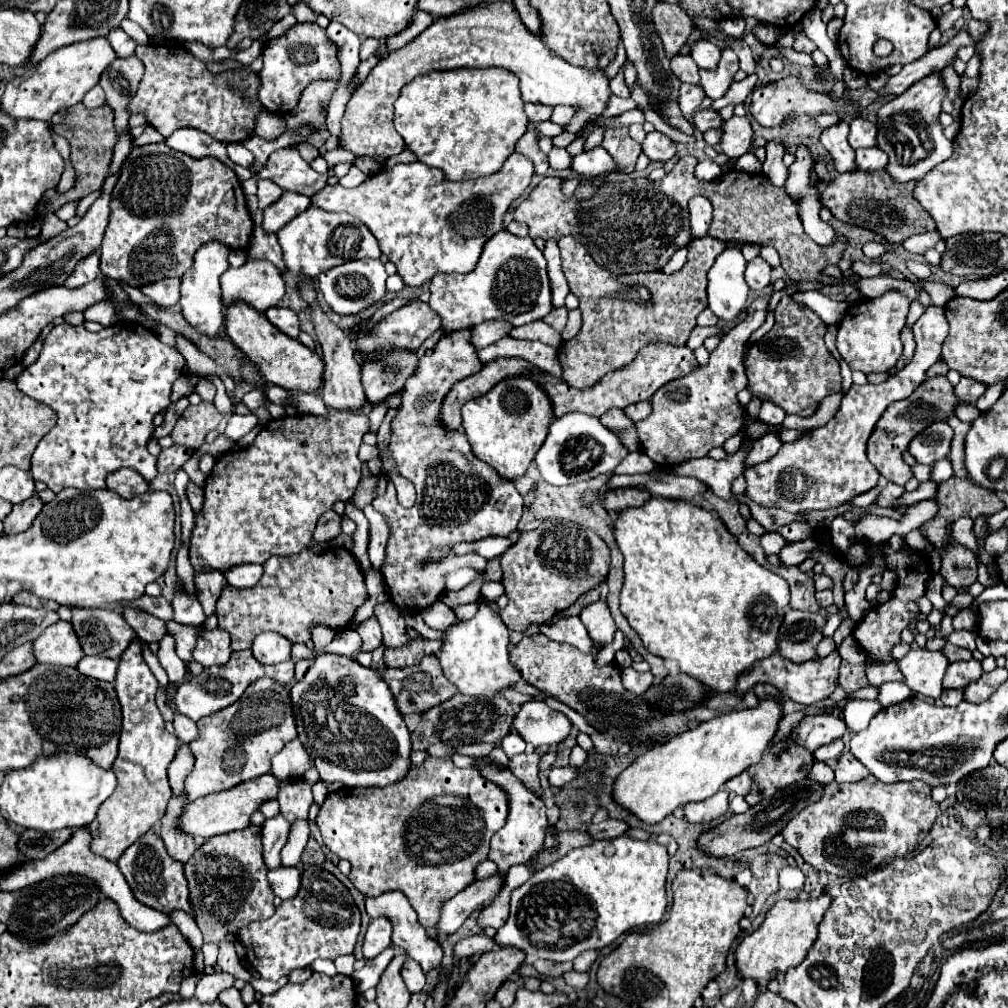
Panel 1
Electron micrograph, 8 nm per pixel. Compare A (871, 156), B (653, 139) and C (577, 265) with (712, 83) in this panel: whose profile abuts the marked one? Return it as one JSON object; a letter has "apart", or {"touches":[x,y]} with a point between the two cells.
{"A":"apart","B":"apart","C":"apart"}

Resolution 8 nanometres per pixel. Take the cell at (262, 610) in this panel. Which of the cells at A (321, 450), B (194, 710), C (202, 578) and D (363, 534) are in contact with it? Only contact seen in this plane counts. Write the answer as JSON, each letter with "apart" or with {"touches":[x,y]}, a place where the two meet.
{"A":{"touches":[285,555]},"B":{"touches":[240,650]},"C":{"touches":[219,597]},"D":{"touches":[357,562]}}

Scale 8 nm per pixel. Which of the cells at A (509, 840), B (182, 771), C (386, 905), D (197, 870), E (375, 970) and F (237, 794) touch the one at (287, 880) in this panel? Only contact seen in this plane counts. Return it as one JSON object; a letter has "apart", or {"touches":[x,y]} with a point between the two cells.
{"A":"apart","B":"apart","C":"apart","D":{"touches":[270,883]},"E":"apart","F":"apart"}

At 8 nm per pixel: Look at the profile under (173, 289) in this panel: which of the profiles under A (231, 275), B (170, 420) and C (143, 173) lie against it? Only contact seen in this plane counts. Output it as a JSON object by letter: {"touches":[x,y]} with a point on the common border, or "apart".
{"A":"apart","B":"apart","C":{"touches":[160,280]}}

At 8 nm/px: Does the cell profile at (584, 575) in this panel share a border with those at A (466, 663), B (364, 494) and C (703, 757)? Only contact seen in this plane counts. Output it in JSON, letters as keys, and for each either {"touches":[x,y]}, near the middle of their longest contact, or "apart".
{"A":{"touches":[504,622]},"B":"apart","C":"apart"}

